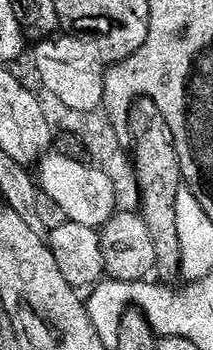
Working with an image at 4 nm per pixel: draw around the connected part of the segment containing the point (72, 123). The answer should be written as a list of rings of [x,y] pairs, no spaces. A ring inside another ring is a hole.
[[[41,90],[37,96],[40,109],[43,110],[44,121],[47,122],[50,131],[56,135],[58,132],[75,134],[86,149],[89,162],[112,181],[116,193],[115,210],[117,212],[138,211],[141,203],[139,201],[139,183],[134,178],[134,164],[123,138],[121,141],[119,137],[121,135],[119,130],[111,125],[110,119],[99,110],[82,112],[70,109],[60,101],[59,97],[45,90]]]

